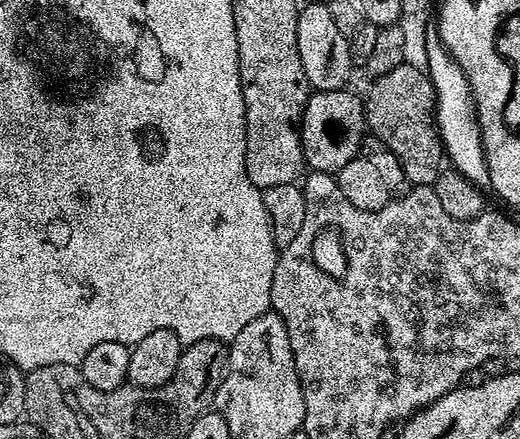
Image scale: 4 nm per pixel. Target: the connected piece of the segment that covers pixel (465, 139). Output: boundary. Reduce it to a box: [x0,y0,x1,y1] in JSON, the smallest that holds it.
[424,21,490,188]

